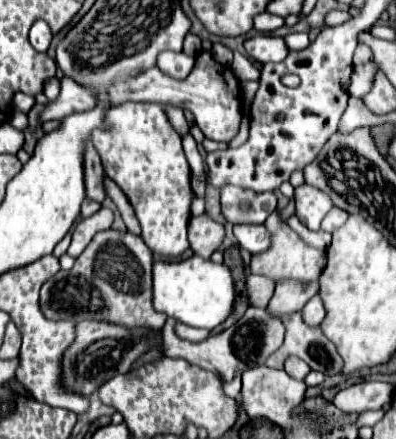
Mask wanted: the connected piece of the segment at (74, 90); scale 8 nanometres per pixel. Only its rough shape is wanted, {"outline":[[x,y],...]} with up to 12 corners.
{"outline":[[61,78],[59,96],[39,114],[39,122],[61,120],[89,110],[93,94],[71,78]]}

